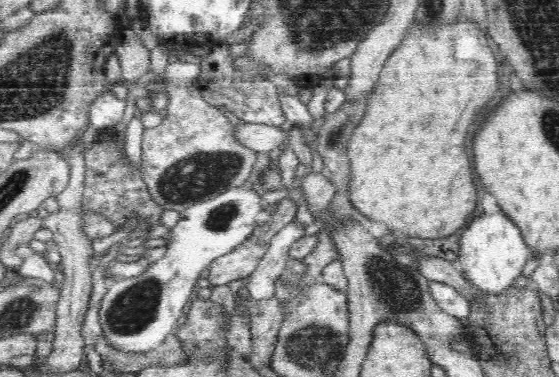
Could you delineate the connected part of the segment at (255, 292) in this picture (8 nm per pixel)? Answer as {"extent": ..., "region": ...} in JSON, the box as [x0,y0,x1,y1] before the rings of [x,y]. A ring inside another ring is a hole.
{"extent":[245,220,303,301],"region":[[[293,220],[272,237],[266,255],[262,257],[254,273],[247,277],[248,283],[245,287],[248,291],[248,297],[252,301],[275,297],[274,285],[276,285],[276,280],[285,272],[286,264],[289,261],[289,249],[303,235],[303,223]]]}

